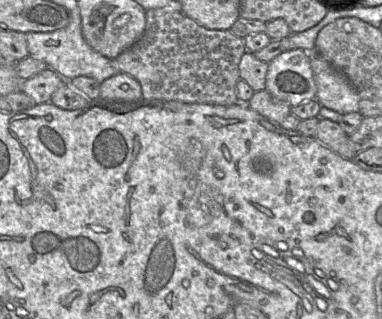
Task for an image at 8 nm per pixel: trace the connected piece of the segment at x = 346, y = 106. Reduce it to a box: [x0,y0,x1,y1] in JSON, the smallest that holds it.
[309,53,359,115]

